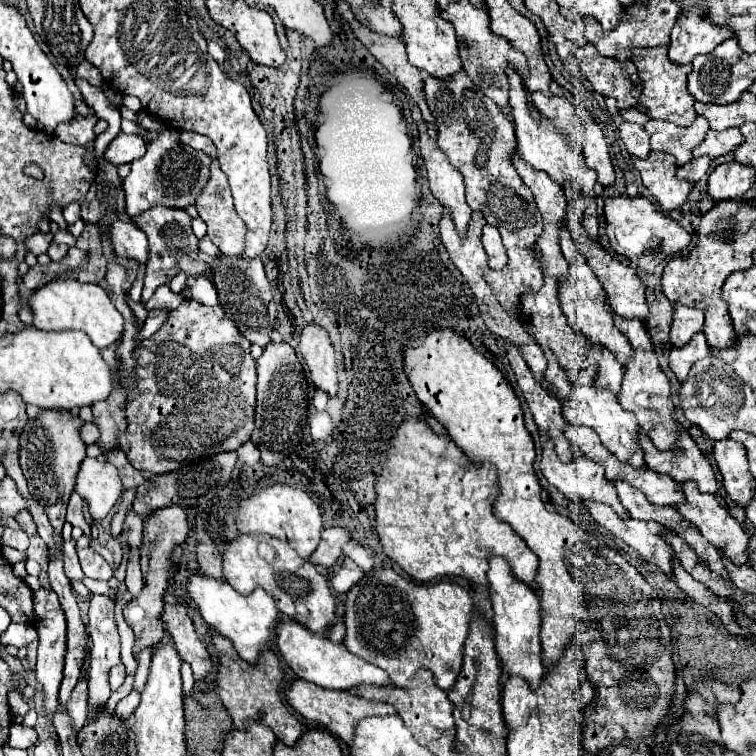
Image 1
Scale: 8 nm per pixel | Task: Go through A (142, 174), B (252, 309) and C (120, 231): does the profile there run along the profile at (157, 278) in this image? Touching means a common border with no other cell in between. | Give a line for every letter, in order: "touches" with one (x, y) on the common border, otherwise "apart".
A: touches (158, 206)
B: touches (211, 271)
C: touches (146, 236)

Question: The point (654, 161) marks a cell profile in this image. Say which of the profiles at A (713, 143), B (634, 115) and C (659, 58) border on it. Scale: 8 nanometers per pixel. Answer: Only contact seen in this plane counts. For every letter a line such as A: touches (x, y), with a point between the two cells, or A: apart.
A: apart
B: apart
C: apart

